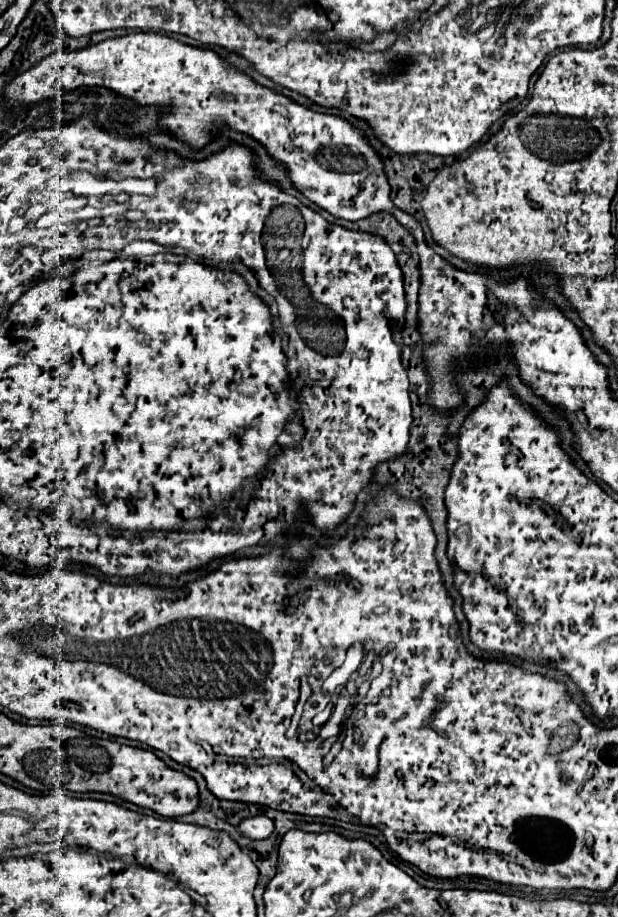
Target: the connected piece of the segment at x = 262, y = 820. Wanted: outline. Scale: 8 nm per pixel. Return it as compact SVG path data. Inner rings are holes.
M260 814L260 816L254 816L254 818L244 820L238 830L240 830L246 838L264 840L264 838L268 838L268 836L274 832L274 822L272 822L268 816Z

